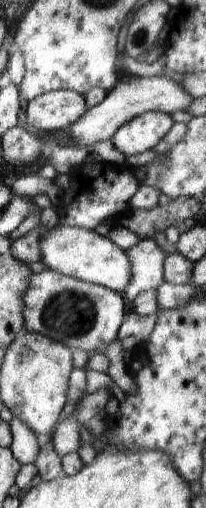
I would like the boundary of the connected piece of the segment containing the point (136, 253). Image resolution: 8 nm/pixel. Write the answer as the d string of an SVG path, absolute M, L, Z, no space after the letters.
M152 238L137 239L126 250L132 264L132 281L124 295L128 302L143 291L155 290L164 277L164 263L168 254Z

